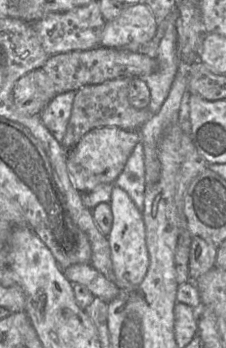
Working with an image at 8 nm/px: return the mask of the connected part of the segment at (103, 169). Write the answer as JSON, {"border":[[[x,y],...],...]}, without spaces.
{"border":[[[100,127],[86,133],[81,140],[67,152],[67,170],[74,187],[80,193],[94,190],[105,184],[114,185],[123,172],[126,162],[140,141],[138,130],[125,130],[118,127]]]}

